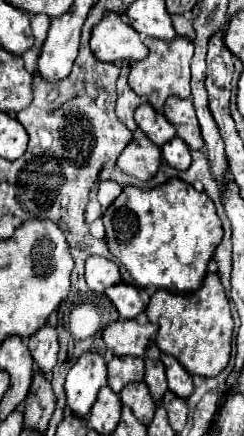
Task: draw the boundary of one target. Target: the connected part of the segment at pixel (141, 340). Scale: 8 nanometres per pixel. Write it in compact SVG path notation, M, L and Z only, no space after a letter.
M134 319L128 321L116 321L104 329L104 343L108 349L114 351L114 355L132 355L132 357L144 357L146 347L150 339L158 333L158 325L146 323L138 325Z

